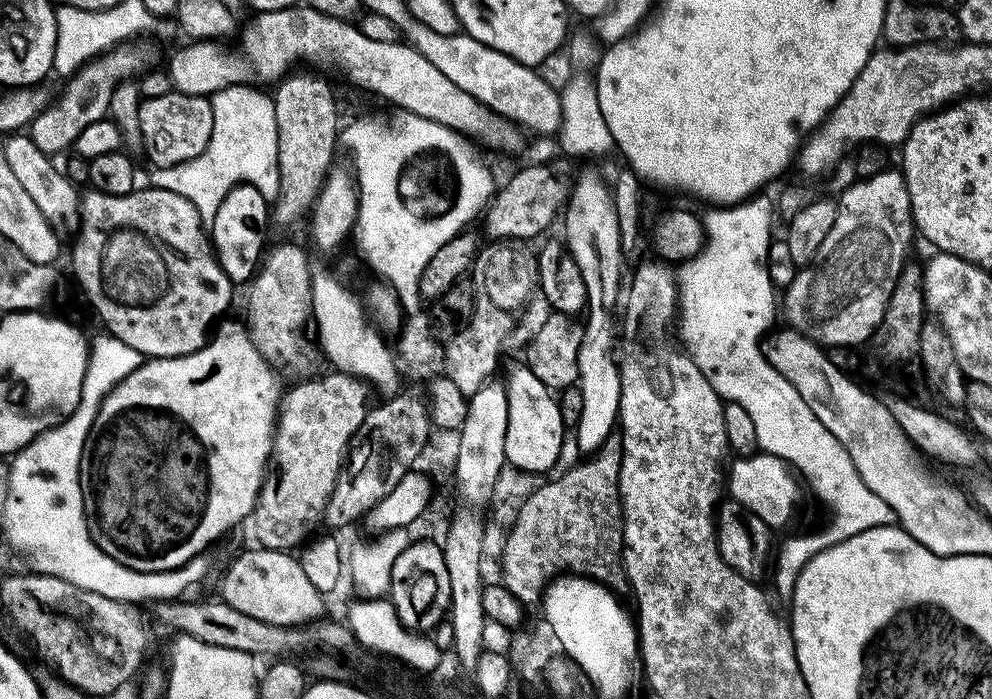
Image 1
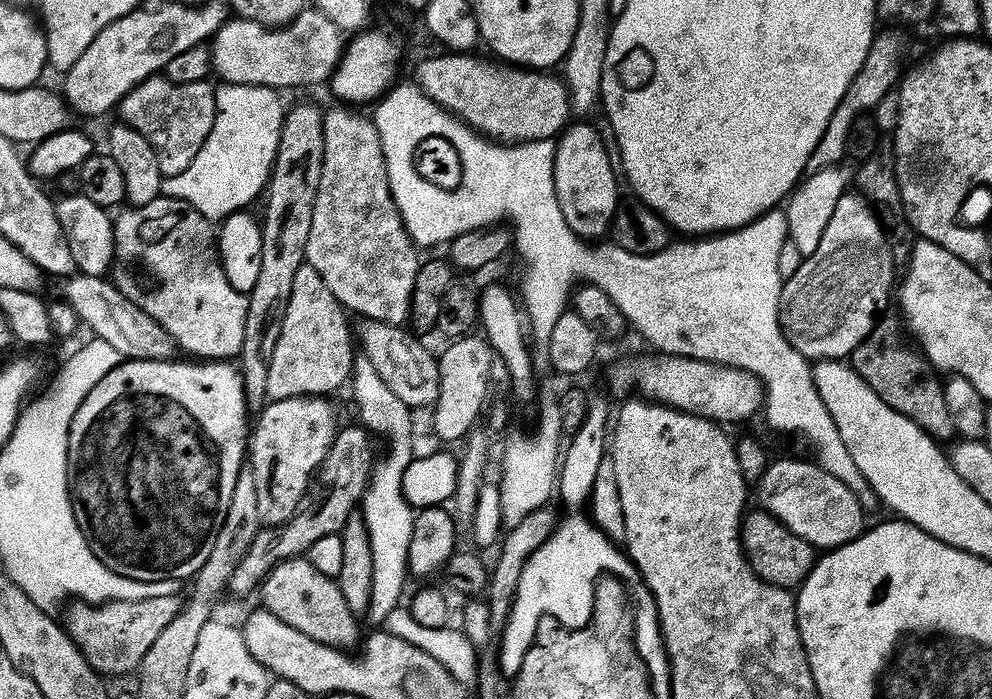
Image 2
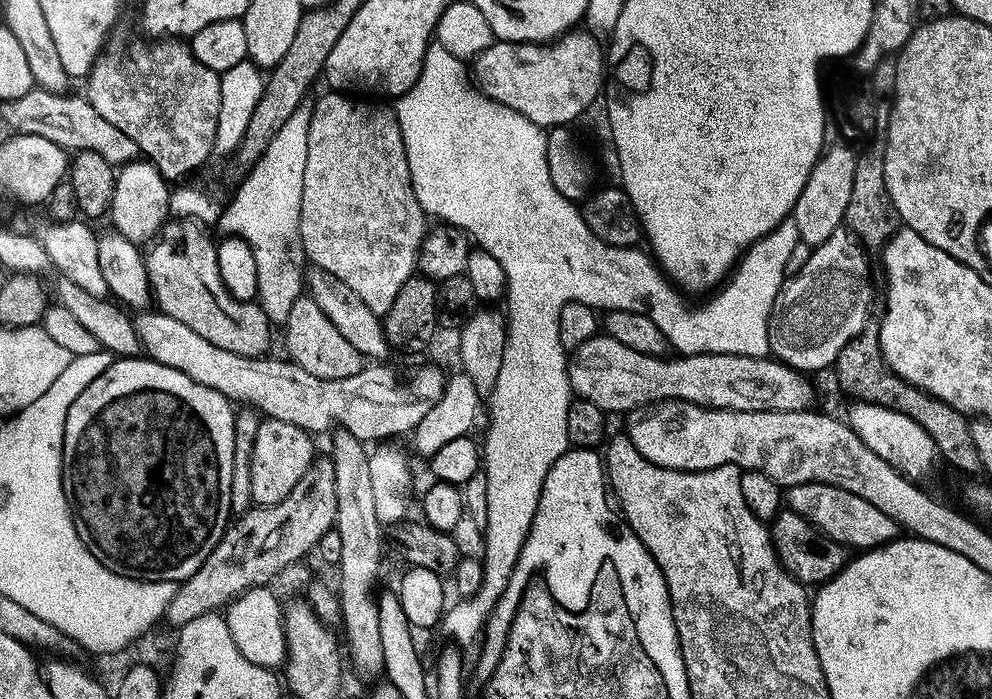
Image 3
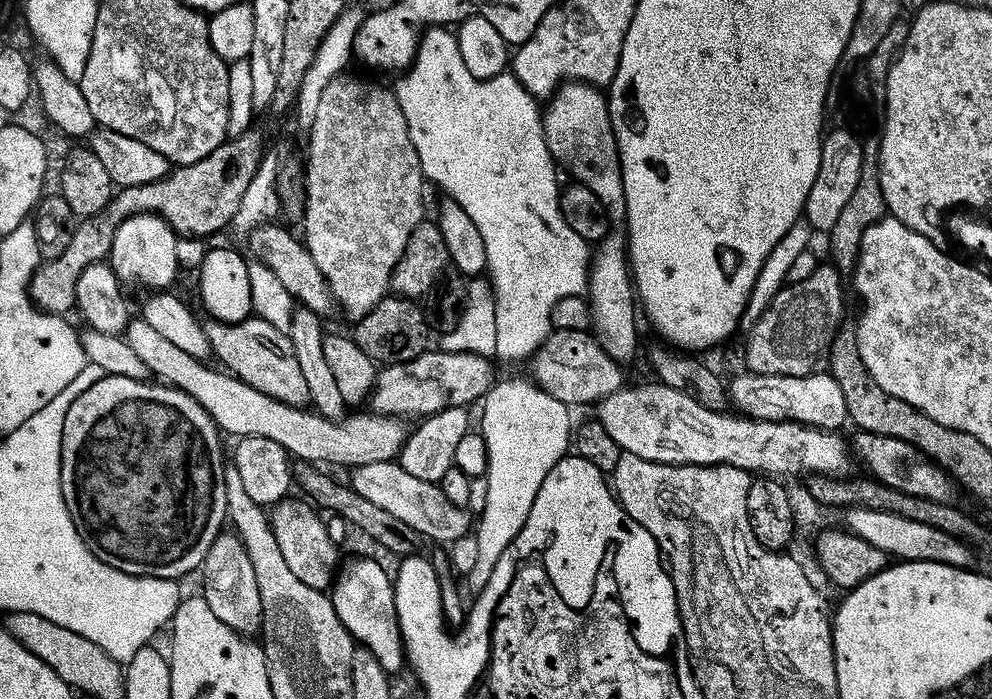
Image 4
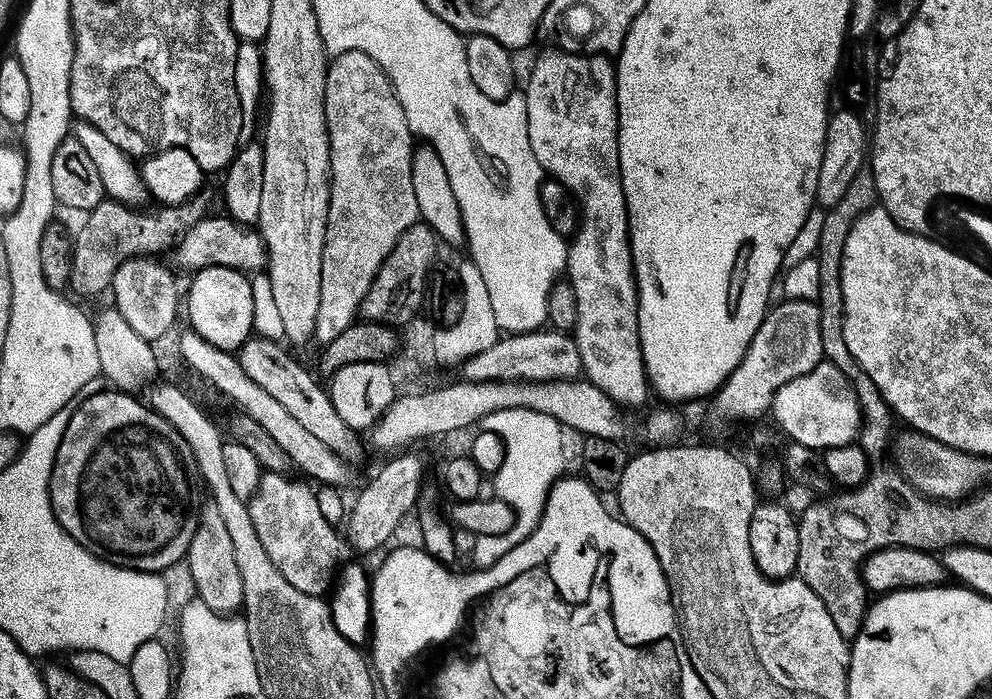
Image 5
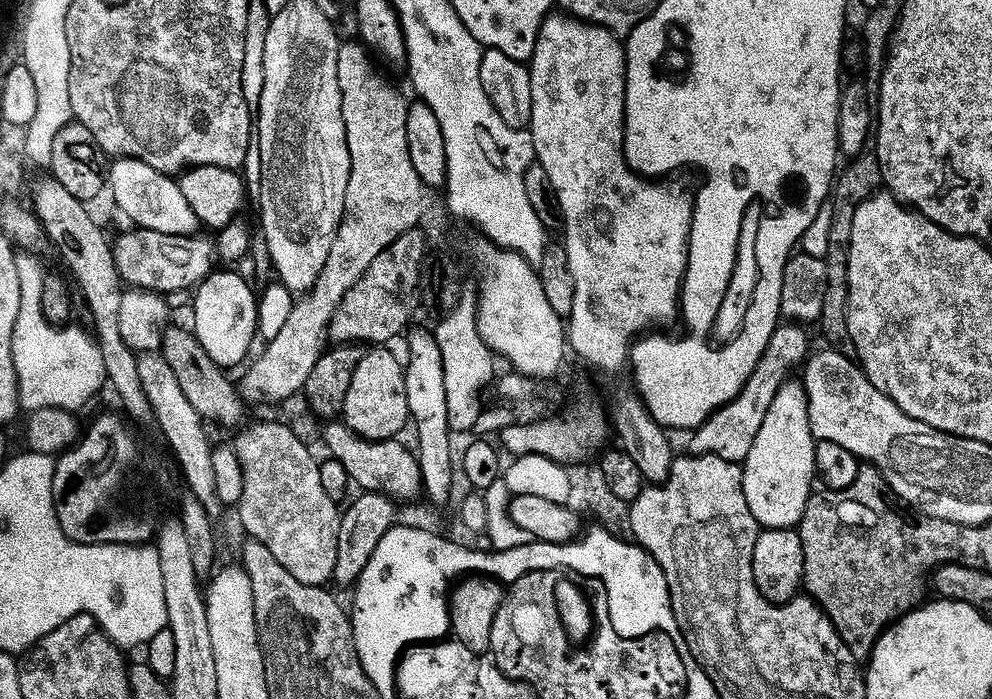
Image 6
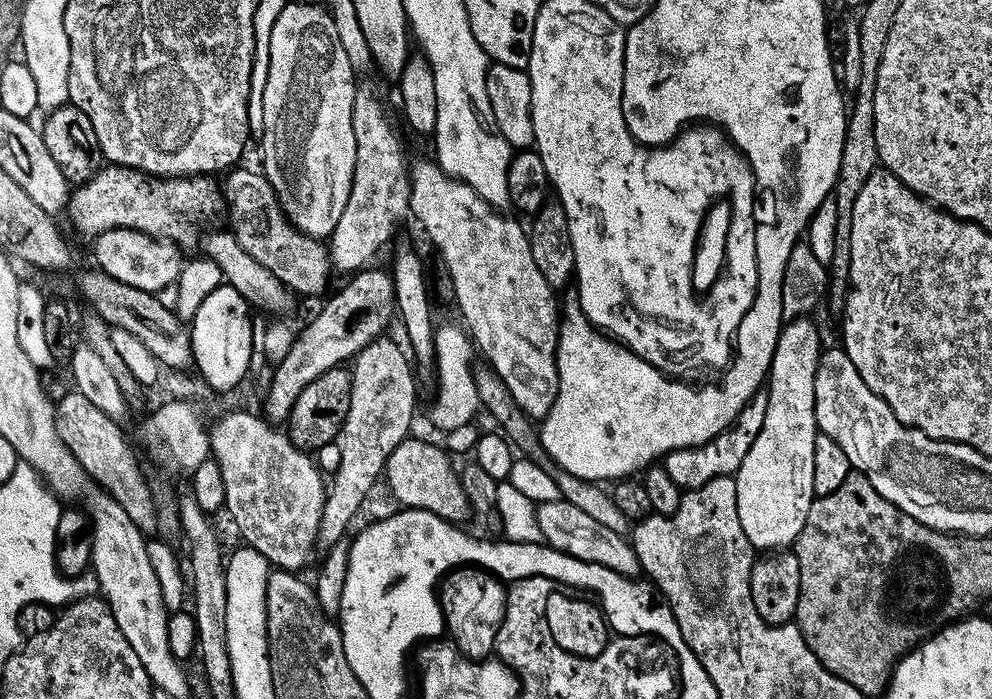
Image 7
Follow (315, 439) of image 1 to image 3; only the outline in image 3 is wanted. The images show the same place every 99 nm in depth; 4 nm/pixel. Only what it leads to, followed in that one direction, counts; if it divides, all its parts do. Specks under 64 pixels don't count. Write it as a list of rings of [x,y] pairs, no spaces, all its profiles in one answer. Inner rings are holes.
[[[261,419],[258,426],[258,442],[254,446],[254,458],[250,466],[250,484],[252,486],[252,498],[257,505],[271,506],[282,502],[298,486],[298,478],[306,474],[306,470],[312,465],[314,453],[312,453],[313,437],[290,422],[273,419]]]

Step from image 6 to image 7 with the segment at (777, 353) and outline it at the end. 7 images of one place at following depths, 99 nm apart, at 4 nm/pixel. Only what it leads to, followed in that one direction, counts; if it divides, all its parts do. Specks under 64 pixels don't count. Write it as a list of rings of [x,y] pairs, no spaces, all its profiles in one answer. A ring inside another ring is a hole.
[[[761,390],[754,394],[754,398],[738,414],[736,423],[722,434],[715,436],[697,448],[683,448],[668,453],[663,457],[662,465],[668,472],[670,479],[681,490],[700,488],[706,482],[723,476],[735,477],[737,470],[742,466],[750,446],[754,446],[754,438],[762,431],[762,422],[766,418],[767,391]]]

